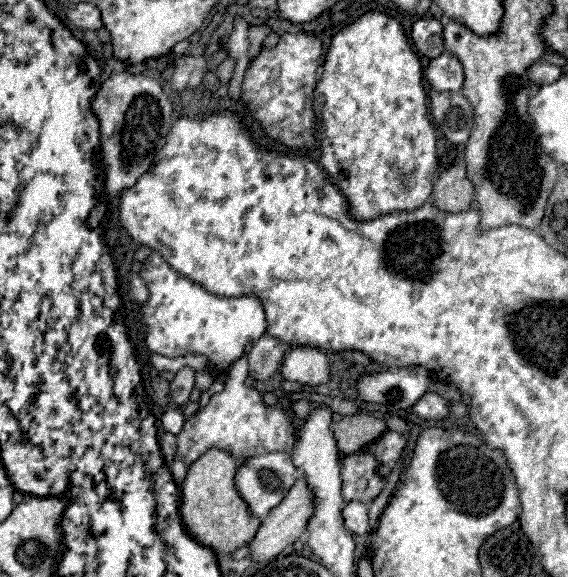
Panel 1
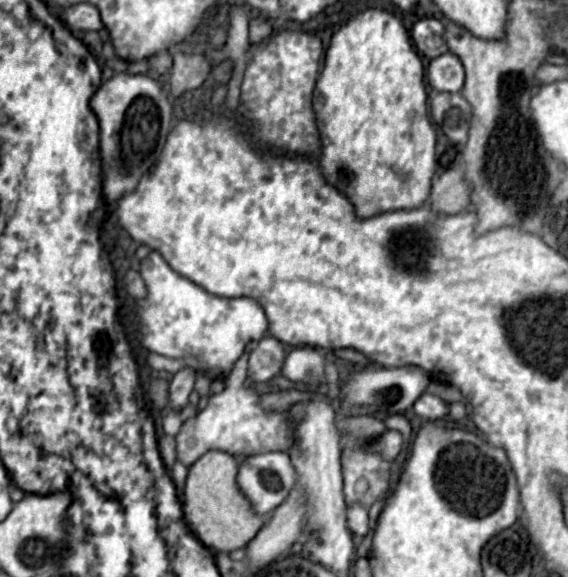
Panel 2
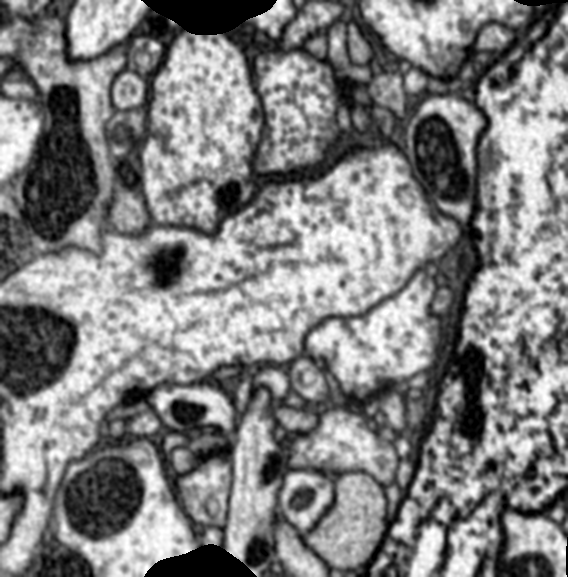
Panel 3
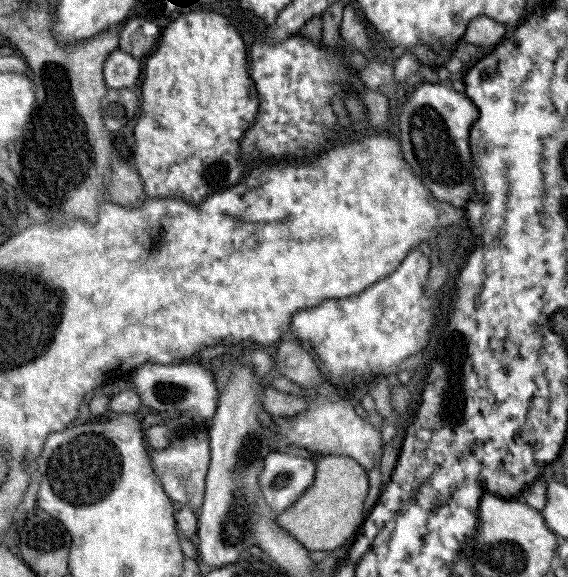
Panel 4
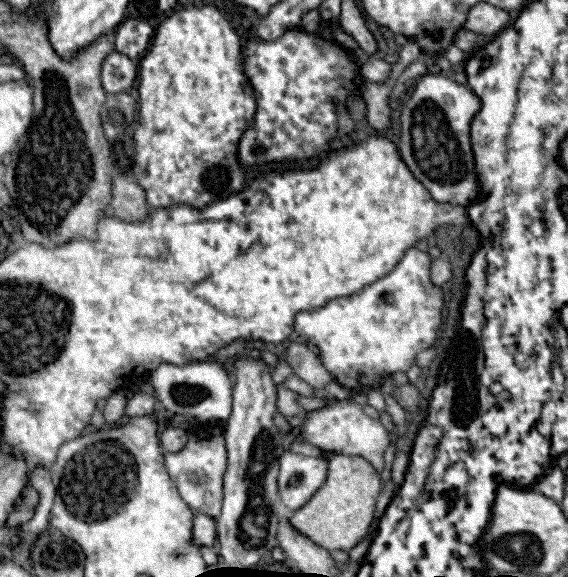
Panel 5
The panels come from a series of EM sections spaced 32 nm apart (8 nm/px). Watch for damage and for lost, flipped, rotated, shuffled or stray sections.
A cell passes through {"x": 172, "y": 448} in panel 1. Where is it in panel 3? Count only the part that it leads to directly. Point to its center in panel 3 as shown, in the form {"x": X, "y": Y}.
{"x": 405, "y": 469}

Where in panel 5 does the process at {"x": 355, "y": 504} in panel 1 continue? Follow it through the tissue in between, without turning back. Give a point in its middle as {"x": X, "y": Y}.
{"x": 205, "y": 534}

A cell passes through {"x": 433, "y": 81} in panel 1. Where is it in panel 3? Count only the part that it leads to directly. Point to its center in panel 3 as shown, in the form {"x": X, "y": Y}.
{"x": 129, "y": 91}

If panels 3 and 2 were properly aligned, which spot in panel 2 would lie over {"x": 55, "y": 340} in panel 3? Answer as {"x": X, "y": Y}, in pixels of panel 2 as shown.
{"x": 518, "y": 323}

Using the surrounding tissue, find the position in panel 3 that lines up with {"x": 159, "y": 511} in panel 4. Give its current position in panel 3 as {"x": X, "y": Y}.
{"x": 181, "y": 536}

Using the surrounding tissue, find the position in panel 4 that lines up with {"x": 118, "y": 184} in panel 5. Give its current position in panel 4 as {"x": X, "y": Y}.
{"x": 119, "y": 173}

